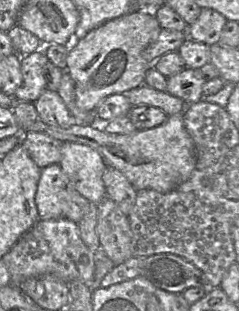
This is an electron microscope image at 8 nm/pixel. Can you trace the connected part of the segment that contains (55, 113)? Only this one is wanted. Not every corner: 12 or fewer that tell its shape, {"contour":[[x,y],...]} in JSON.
{"contour":[[46,88],[34,102],[39,119],[60,127],[76,120],[57,91]]}

